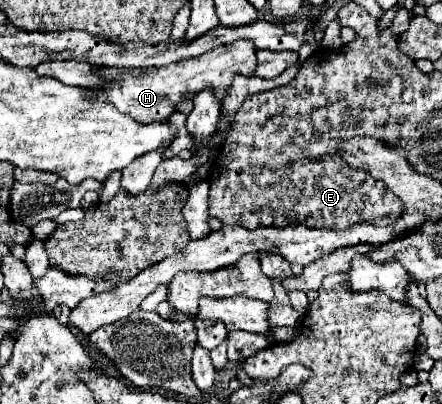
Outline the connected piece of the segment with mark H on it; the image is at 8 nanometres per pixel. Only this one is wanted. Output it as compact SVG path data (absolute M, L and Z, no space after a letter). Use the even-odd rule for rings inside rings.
M237 39L231 45L217 47L199 57L187 57L187 59L181 59L181 61L165 65L165 67L145 69L139 75L125 73L119 81L109 81L103 87L105 101L109 101L117 109L121 109L121 113L131 115L135 121L141 121L141 123L163 121L177 111L177 105L181 101L193 99L195 93L199 93L201 89L211 87L217 93L217 99L223 101L235 75L251 77L255 73L255 67L257 67L255 53L257 53L257 49L251 41Z

